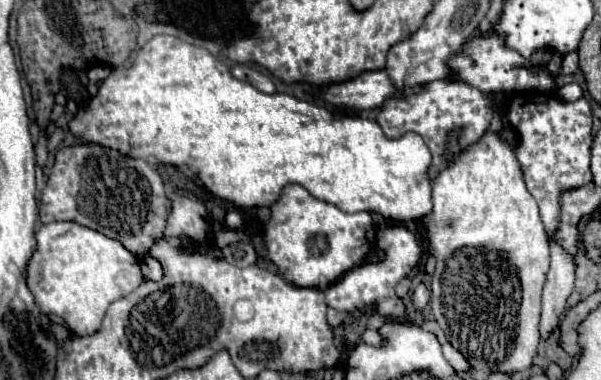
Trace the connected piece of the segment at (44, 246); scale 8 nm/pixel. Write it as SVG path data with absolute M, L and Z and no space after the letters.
M51 222L37 228L35 240L37 246L33 248L25 270L29 292L41 314L51 322L69 328L75 336L97 334L105 310L117 302L117 298L125 298L125 294L131 294L145 282L139 258L129 254L121 242L99 234L97 230L75 222Z

